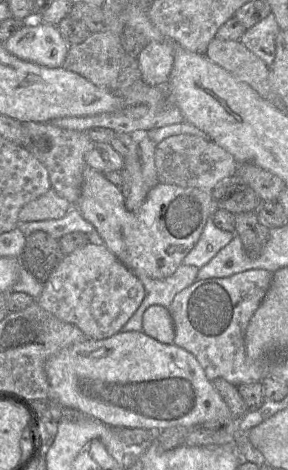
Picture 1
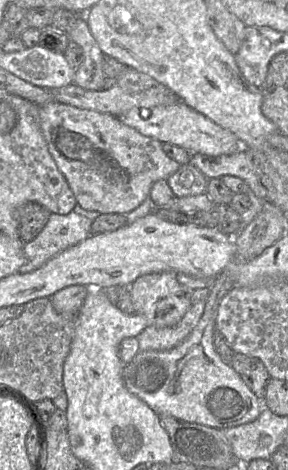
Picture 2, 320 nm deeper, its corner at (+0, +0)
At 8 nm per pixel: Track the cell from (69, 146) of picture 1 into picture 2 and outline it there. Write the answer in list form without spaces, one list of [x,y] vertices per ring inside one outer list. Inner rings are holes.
[[[54,100],[39,106],[39,122],[50,154],[65,176],[77,204],[85,210],[127,215],[150,197],[155,182],[167,180],[182,166],[164,152],[162,142],[142,135],[110,114],[80,109]]]

